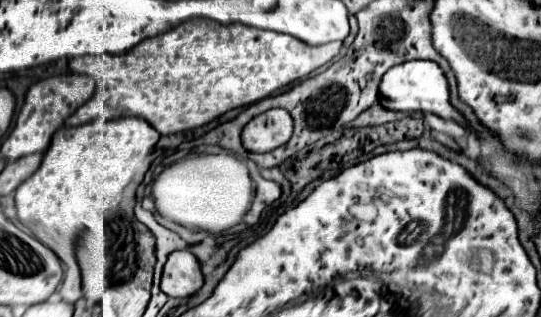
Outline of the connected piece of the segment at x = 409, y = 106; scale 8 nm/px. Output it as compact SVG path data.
M407 61L403 65L391 67L391 71L387 71L387 75L383 75L383 79L381 79L379 93L381 93L381 103L387 109L405 111L405 113L413 113L413 111L433 113L443 119L453 119L461 127L469 129L467 119L451 105L447 77L435 61Z

